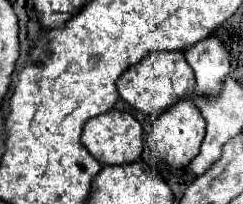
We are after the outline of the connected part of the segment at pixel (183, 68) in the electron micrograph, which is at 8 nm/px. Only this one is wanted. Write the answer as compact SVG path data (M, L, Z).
M182 50L152 52L152 54L146 54L138 64L130 66L116 80L116 88L118 88L120 96L130 106L134 106L136 110L142 110L146 114L160 114L166 108L170 108L172 104L176 104L178 100L182 100L186 96L192 96L192 92L194 92L194 74L192 74L192 68L188 66Z

